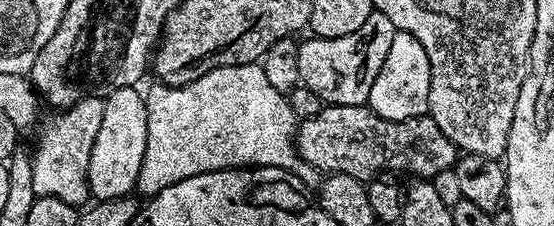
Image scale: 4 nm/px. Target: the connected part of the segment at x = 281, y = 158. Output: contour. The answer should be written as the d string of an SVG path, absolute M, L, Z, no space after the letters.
M263 64L218 67L185 85L156 83L153 86L153 89L146 93L146 151L135 186L135 192L141 198L151 199L166 187L182 183L182 179L190 179L194 175L258 165L273 165L290 171L298 179L302 179L302 183L310 191L319 190L322 180L320 170L306 163L306 159L302 159L296 149L298 119L287 96L270 87L270 79L266 79Z

